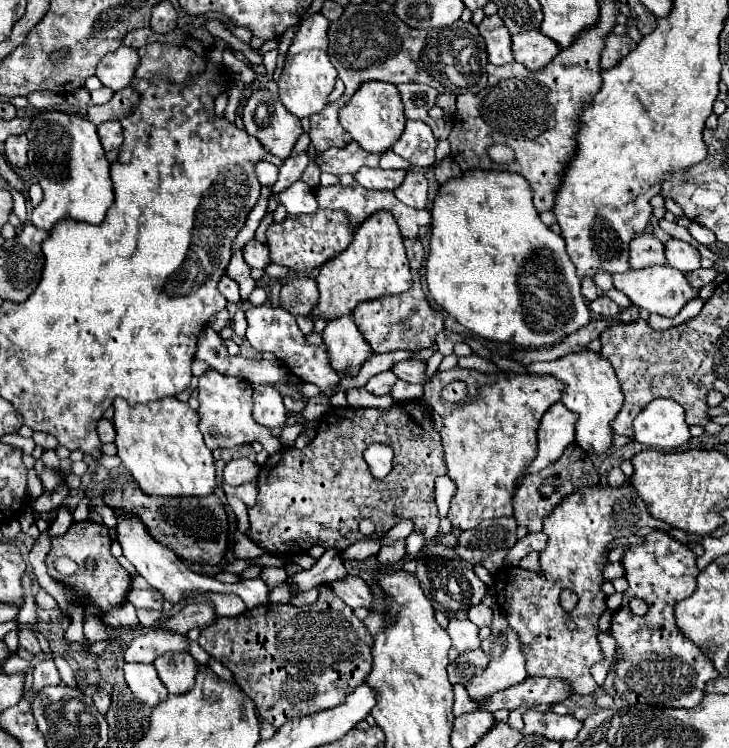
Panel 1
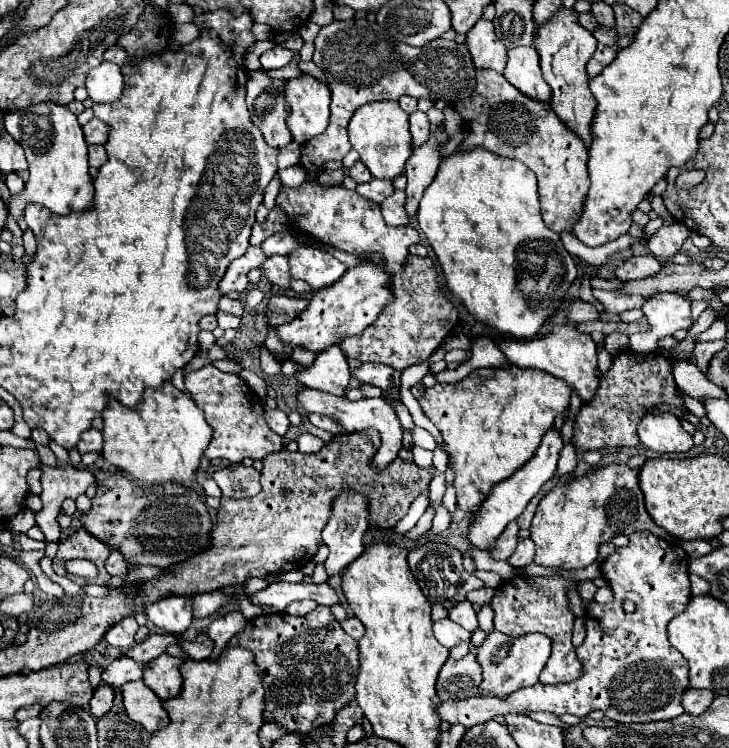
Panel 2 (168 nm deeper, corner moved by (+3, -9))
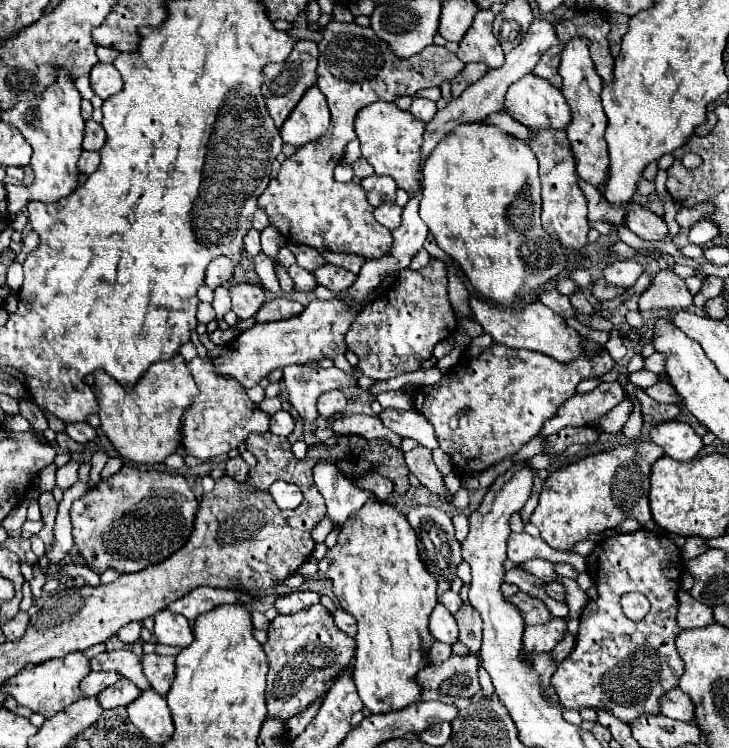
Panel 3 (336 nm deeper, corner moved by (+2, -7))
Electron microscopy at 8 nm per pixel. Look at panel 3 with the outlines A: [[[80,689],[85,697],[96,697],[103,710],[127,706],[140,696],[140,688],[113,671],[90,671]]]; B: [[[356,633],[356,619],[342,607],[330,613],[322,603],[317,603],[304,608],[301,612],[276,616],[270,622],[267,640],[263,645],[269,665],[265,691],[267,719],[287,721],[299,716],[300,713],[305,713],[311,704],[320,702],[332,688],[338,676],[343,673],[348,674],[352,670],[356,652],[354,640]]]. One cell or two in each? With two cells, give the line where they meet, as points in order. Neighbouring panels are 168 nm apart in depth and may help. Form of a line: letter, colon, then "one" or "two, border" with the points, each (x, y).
A: two, border (122, 677), (102, 689), (96, 696)
B: two, border (332, 613), (331, 616), (335, 624), (353, 639)

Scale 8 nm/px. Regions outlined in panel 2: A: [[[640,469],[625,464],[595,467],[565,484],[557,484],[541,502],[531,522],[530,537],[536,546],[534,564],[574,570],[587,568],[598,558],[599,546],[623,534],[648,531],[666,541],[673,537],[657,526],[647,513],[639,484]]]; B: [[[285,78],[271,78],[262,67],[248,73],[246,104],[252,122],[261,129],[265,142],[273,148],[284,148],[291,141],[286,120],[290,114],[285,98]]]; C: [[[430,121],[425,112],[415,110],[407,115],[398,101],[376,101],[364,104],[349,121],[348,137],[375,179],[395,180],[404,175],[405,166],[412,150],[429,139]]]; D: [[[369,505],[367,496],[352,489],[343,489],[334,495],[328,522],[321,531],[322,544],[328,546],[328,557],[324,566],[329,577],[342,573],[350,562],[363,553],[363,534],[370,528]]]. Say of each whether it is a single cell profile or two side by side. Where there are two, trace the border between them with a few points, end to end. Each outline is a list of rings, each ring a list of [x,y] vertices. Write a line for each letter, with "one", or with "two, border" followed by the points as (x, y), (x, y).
A: one
B: one
C: two, border (409, 115), (409, 132), (413, 148)
D: one

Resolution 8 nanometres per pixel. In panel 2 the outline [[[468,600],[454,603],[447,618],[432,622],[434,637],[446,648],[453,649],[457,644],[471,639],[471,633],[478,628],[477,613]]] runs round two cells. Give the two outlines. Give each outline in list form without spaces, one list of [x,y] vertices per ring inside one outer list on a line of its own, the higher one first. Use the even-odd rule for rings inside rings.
[[[462,600],[461,602],[454,603],[452,607],[450,607],[449,611],[449,619],[453,620],[458,626],[465,628],[468,632],[475,632],[476,628],[478,628],[478,618],[477,613],[474,612],[472,603],[468,602],[468,600]]]
[[[449,617],[432,622],[432,629],[438,642],[449,649],[453,649],[461,642],[469,641],[472,635],[468,630],[449,619]]]

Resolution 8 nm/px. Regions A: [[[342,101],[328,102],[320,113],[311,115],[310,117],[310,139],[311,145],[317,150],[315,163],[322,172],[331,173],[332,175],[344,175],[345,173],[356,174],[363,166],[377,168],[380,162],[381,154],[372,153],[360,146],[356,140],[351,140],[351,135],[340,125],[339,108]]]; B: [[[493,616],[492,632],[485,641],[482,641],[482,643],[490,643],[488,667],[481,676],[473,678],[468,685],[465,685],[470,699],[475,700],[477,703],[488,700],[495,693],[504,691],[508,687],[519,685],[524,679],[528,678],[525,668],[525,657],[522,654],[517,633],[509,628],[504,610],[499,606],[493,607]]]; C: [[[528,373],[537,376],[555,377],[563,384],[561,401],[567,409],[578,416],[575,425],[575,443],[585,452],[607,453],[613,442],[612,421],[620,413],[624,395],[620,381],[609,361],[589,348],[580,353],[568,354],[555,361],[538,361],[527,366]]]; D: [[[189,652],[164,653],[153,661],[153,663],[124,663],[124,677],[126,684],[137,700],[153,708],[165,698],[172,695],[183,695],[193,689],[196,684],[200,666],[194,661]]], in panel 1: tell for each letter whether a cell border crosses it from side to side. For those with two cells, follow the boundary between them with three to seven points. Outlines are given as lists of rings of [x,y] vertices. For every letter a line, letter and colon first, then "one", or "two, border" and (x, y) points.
A: two, border (350, 139), (343, 146), (330, 146), (317, 152)
B: one
C: one
D: two, border (153, 663), (161, 682), (169, 693)

